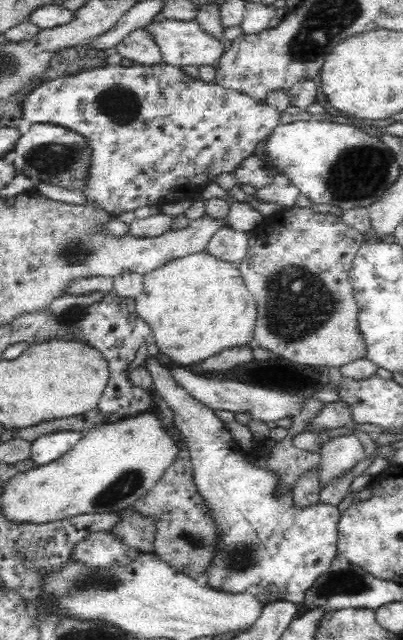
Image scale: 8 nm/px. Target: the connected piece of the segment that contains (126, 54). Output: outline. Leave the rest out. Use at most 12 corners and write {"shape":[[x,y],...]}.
{"shape":[[150,26],[136,28],[114,50],[142,66],[164,64]]}

